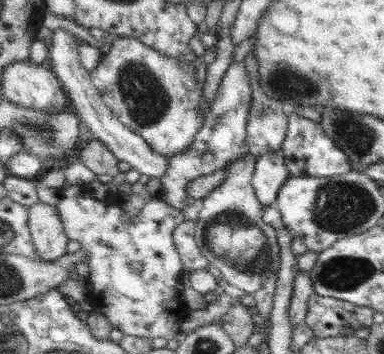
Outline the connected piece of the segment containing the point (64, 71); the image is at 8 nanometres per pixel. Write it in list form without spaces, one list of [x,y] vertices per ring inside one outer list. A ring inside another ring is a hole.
[[[57,28],[49,38],[48,54],[52,70],[67,91],[71,105],[81,119],[82,125],[89,131],[89,137],[102,141],[110,152],[120,161],[127,162],[143,178],[164,178],[168,172],[168,159],[154,152],[142,136],[126,128],[118,118],[114,118],[112,109],[104,103],[100,91],[93,85],[91,72],[82,66],[79,53],[79,46],[82,44],[84,42],[74,37],[66,28]]]

